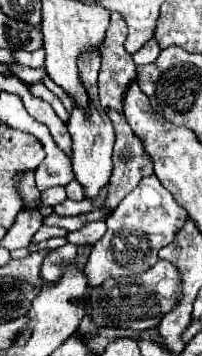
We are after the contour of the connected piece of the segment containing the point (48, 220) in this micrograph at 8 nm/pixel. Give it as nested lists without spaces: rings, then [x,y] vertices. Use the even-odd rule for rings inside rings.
[[[108,110],[108,116],[114,124],[114,130],[116,130],[116,144],[114,144],[114,172],[112,172],[112,178],[110,178],[110,184],[108,184],[108,194],[106,194],[106,200],[104,200],[104,206],[100,210],[92,210],[90,214],[82,214],[82,216],[74,216],[74,218],[66,218],[66,216],[58,216],[58,214],[50,214],[44,218],[44,224],[54,224],[54,226],[62,226],[66,230],[78,230],[80,226],[84,226],[86,222],[92,222],[92,220],[106,220],[116,204],[120,204],[120,200],[138,186],[138,182],[144,178],[144,176],[150,176],[154,174],[154,168],[152,168],[152,158],[146,154],[146,150],[142,148],[142,142],[140,138],[136,138],[136,134],[132,132],[132,128],[128,126],[126,118],[122,112],[118,110]]]

